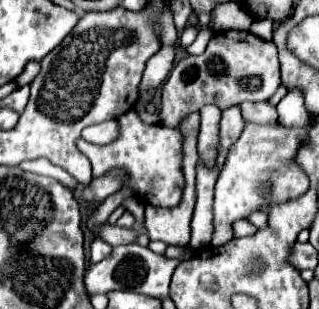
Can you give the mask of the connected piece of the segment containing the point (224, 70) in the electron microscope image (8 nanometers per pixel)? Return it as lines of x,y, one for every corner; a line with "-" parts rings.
222,31
210,39
202,55
184,57
170,71
162,85
160,121
166,127
176,127
186,113
198,111
206,103
226,109
244,101
268,101
276,93
278,85
280,65
272,41
262,41
248,31

